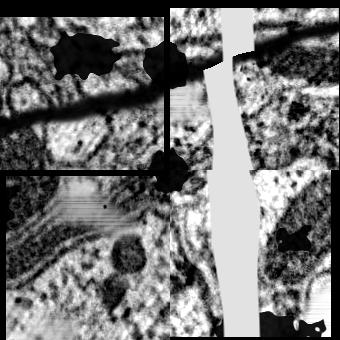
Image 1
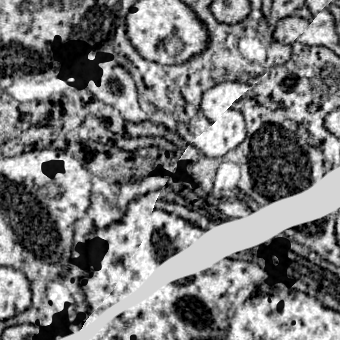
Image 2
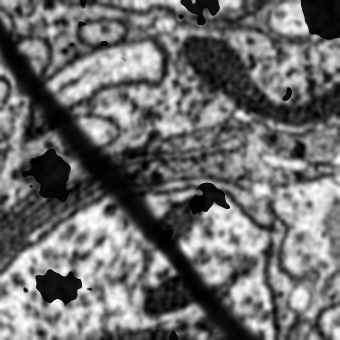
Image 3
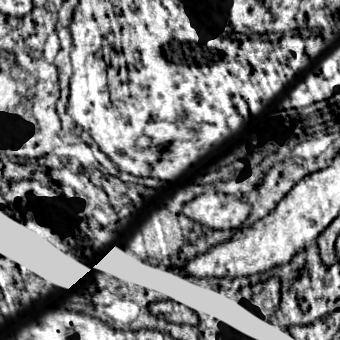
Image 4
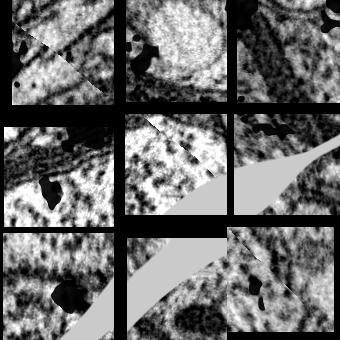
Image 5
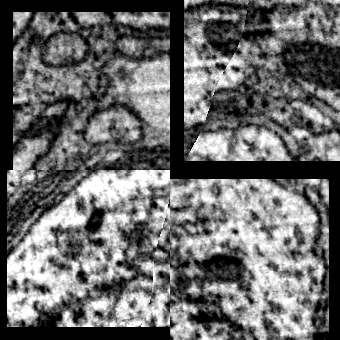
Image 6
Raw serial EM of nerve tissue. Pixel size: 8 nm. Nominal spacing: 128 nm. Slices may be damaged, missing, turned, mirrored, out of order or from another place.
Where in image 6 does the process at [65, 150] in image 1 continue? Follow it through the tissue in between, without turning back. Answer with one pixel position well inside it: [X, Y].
[113, 125]

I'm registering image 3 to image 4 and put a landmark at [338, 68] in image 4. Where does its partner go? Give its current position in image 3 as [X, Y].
[26, 264]

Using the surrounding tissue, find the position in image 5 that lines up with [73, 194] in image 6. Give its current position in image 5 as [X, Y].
[78, 162]

